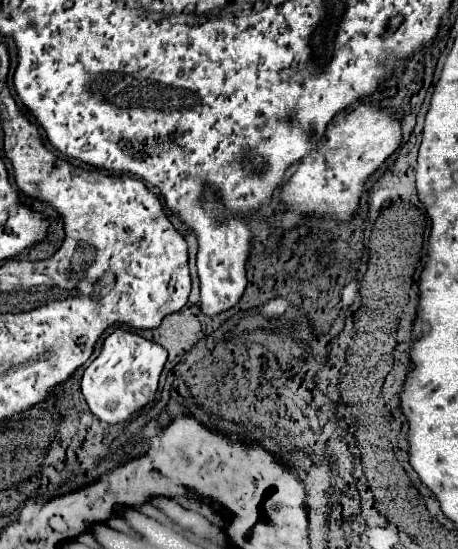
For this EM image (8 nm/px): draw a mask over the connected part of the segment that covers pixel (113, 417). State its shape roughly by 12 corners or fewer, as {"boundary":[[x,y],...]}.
{"boundary":[[128,328],[82,376],[90,412],[124,422],[154,400],[166,352]]}

